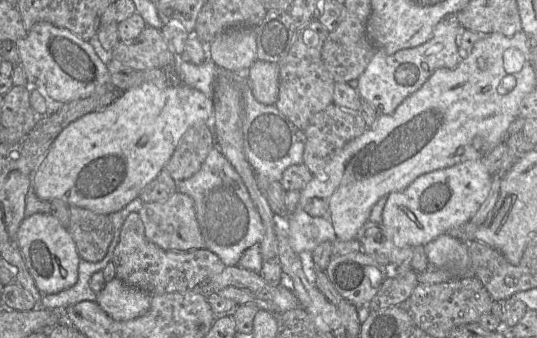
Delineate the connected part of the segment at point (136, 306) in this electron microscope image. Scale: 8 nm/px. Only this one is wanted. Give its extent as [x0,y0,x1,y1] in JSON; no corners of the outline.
[96,277,151,321]

